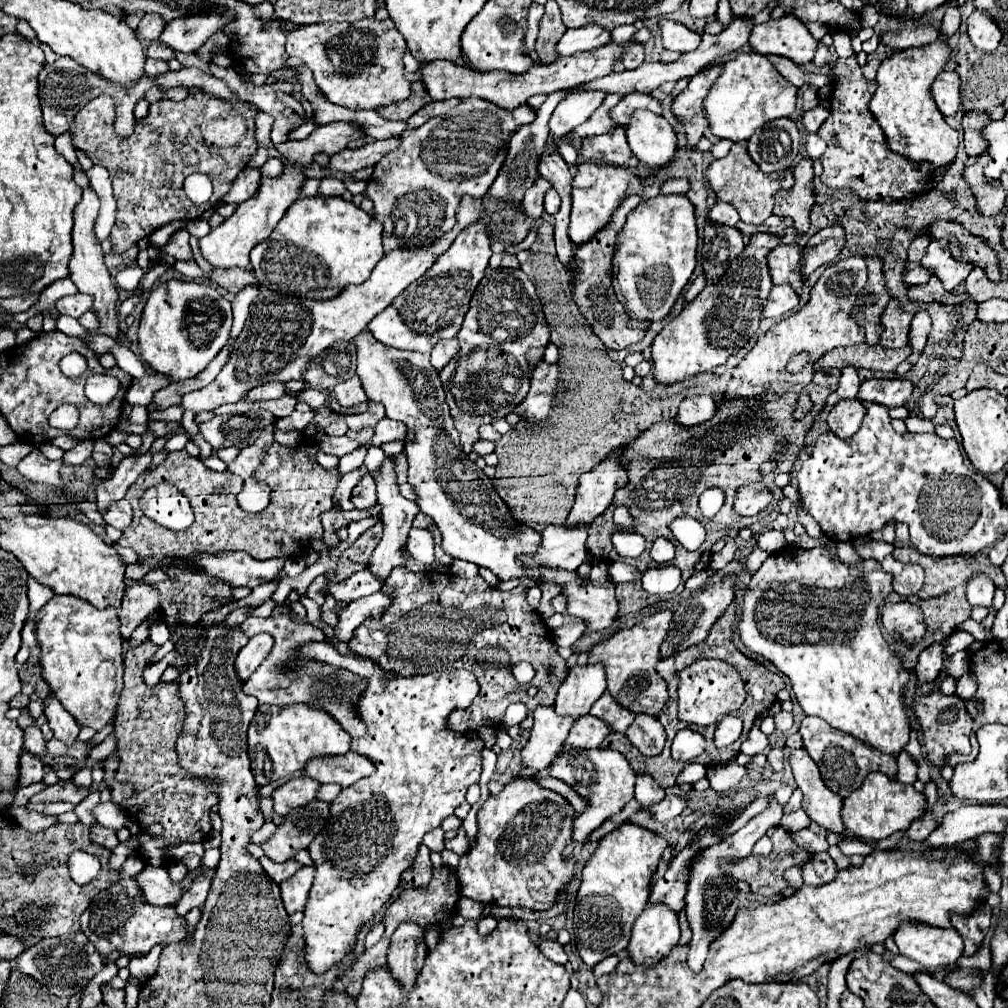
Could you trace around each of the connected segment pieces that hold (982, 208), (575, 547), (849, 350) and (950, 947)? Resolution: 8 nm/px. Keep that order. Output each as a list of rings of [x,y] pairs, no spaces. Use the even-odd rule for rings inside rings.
[[[982,153],[980,157],[972,159],[972,163],[964,169],[964,179],[968,181],[970,189],[972,189],[972,195],[976,197],[976,207],[982,215],[990,217],[990,215],[996,215],[1002,211],[1004,207],[1004,201],[1006,201],[1006,195],[1004,195],[1004,189],[1000,185],[1000,181],[988,181],[982,173],[982,169],[986,167],[988,163],[988,155]]]
[[[576,525],[572,529],[546,527],[542,531],[542,541],[540,541],[538,549],[534,553],[518,555],[518,561],[524,567],[558,567],[558,569],[566,569],[566,571],[576,571],[588,559],[588,551],[586,551],[586,545],[584,545],[586,537],[588,537],[586,525]]]
[[[858,345],[858,347],[840,347],[834,349],[822,359],[814,363],[814,371],[826,371],[826,369],[844,369],[844,367],[864,367],[870,371],[894,371],[906,357],[910,355],[910,347],[902,347],[898,351],[882,351],[882,347],[872,345]]]
[[[902,927],[894,941],[904,957],[924,967],[950,967],[964,951],[962,937],[950,931],[934,931],[934,927]]]

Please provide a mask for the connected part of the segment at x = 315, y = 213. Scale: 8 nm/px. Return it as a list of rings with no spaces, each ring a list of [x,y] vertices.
[[[298,199],[286,211],[266,243],[250,253],[256,279],[272,291],[306,299],[334,299],[346,285],[364,283],[382,259],[382,223],[364,213],[352,201]]]

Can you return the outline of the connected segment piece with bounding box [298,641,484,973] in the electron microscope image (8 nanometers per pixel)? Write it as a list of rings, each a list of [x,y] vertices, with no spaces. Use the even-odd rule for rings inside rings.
[[[310,641],[302,645],[298,649],[298,659],[302,659],[302,665],[316,661],[332,667],[342,667],[366,681],[364,693],[354,703],[356,715],[366,723],[366,735],[352,738],[351,750],[376,759],[376,773],[360,779],[352,787],[342,789],[340,795],[330,803],[330,819],[308,847],[308,853],[314,859],[316,875],[302,919],[306,937],[304,955],[306,965],[314,973],[324,973],[334,963],[338,963],[346,951],[352,949],[360,925],[370,921],[374,913],[382,909],[390,899],[392,891],[400,883],[402,871],[412,865],[422,837],[438,827],[444,817],[452,815],[454,809],[464,801],[468,787],[478,783],[482,771],[484,741],[480,737],[468,739],[464,733],[454,733],[448,729],[448,715],[454,709],[466,709],[478,695],[476,675],[466,669],[446,669],[426,675],[400,677],[392,671],[380,669],[374,661],[342,655],[326,641]]]

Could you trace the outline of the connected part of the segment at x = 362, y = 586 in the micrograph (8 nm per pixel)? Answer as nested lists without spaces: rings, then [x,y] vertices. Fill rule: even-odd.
[[[362,569],[358,573],[354,573],[350,579],[342,581],[342,583],[330,583],[326,589],[322,589],[322,595],[332,595],[338,603],[350,603],[354,599],[372,595],[376,591],[382,589],[384,583],[378,583],[378,579],[374,579],[374,575],[370,575],[370,571]]]

